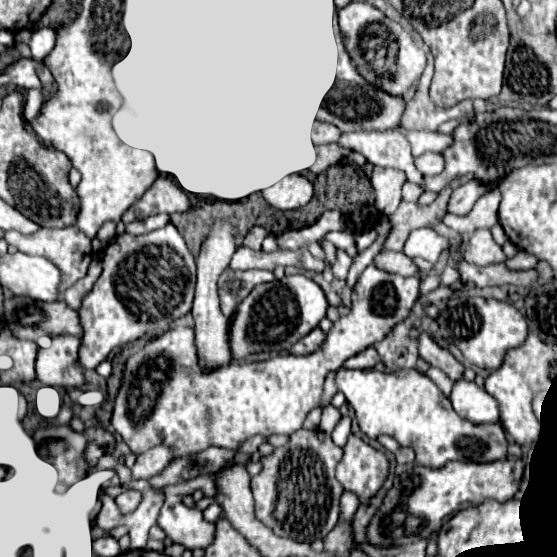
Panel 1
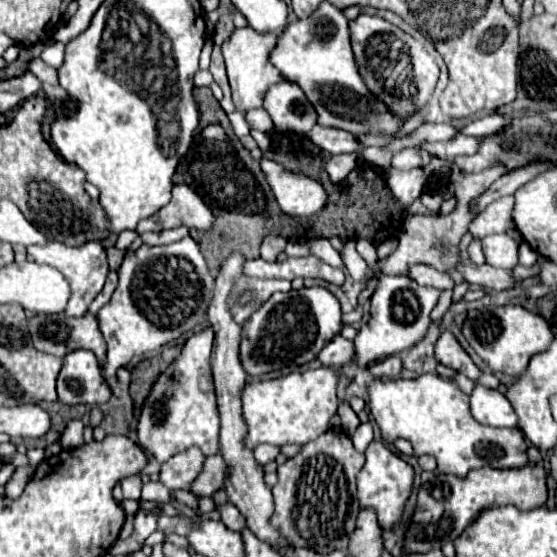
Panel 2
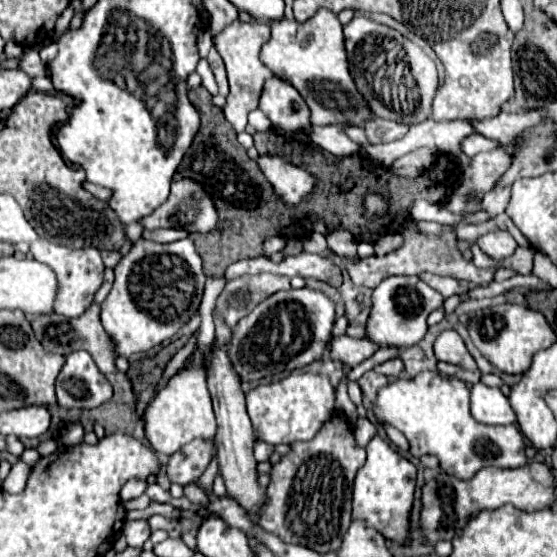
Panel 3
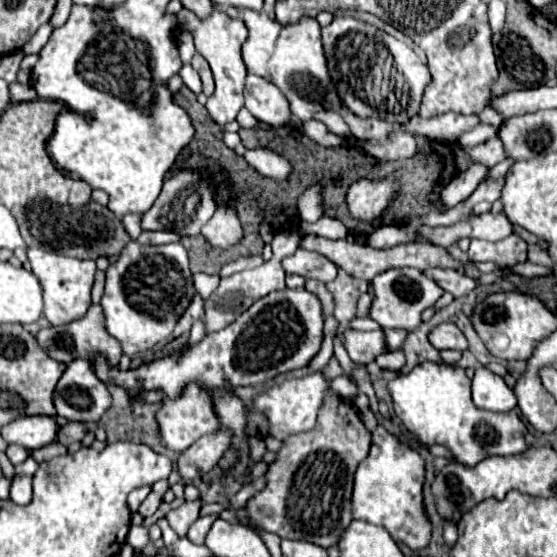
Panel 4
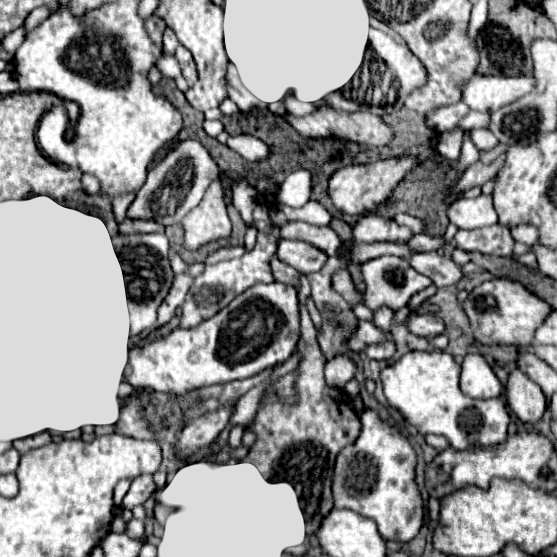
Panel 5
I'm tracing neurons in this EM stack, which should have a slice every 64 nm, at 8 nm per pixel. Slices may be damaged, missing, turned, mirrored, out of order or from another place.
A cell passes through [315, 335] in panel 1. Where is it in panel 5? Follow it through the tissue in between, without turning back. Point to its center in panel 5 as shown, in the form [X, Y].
[368, 334]

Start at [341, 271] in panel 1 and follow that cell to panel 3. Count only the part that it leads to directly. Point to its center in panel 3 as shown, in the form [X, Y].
[341, 241]

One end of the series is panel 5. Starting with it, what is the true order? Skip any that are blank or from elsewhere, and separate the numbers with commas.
5, 4, 3, 2, 1

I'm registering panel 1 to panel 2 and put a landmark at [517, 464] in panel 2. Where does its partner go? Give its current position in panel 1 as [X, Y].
[495, 457]

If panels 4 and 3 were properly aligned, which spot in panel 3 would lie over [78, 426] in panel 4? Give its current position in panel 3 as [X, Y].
[76, 419]

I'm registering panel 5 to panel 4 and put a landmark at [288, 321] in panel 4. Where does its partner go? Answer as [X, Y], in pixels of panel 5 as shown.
[274, 311]

